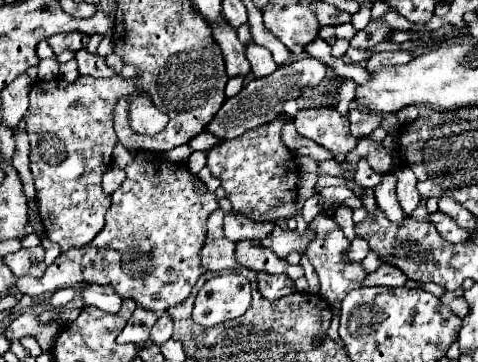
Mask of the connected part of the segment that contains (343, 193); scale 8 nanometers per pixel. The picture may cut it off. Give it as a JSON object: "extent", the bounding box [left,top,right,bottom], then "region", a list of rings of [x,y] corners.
{"extent":[319,186,353,204],"region":[[[347,186],[326,187],[319,194],[327,201],[341,204],[342,201],[350,197],[353,191]]]}

